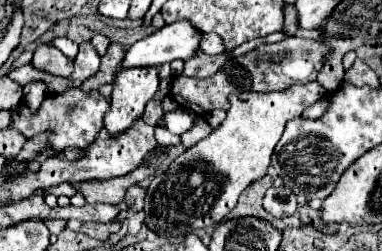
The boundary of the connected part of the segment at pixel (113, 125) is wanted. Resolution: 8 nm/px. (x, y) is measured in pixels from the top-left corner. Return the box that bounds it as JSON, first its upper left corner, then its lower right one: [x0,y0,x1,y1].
[104,68,160,136]

